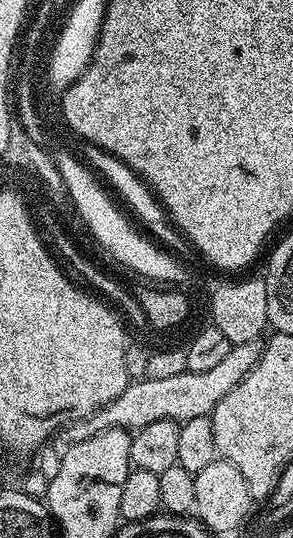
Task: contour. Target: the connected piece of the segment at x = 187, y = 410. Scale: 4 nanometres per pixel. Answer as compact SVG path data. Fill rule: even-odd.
M259 341L238 342L233 345L230 352L226 352L226 356L215 368L210 368L207 372L185 370L178 376L165 376L163 380L145 377L140 381L129 381L122 396L103 406L92 417L75 423L71 427L73 434L71 437L81 442L100 430L109 430L115 426L135 432L146 424L154 424L154 420L175 420L182 423L194 416L211 415L218 400L222 400L222 396L226 396L226 392L230 392L230 388L238 385L254 368L254 364L260 359L261 349Z

